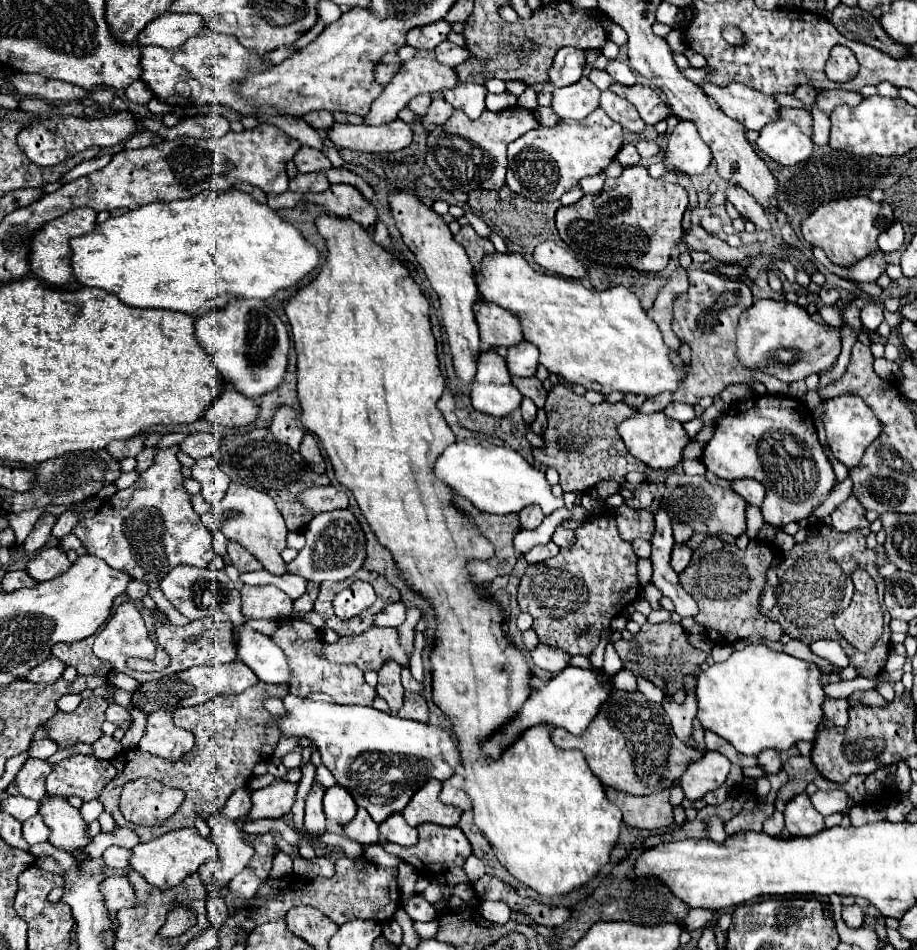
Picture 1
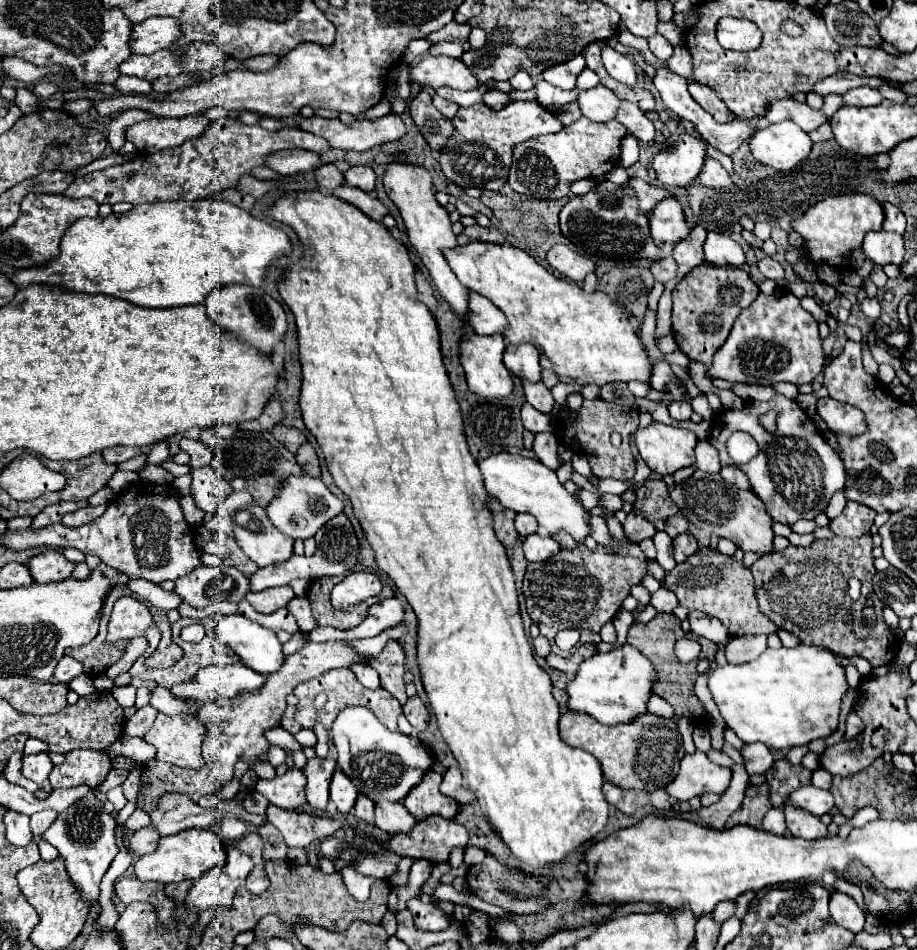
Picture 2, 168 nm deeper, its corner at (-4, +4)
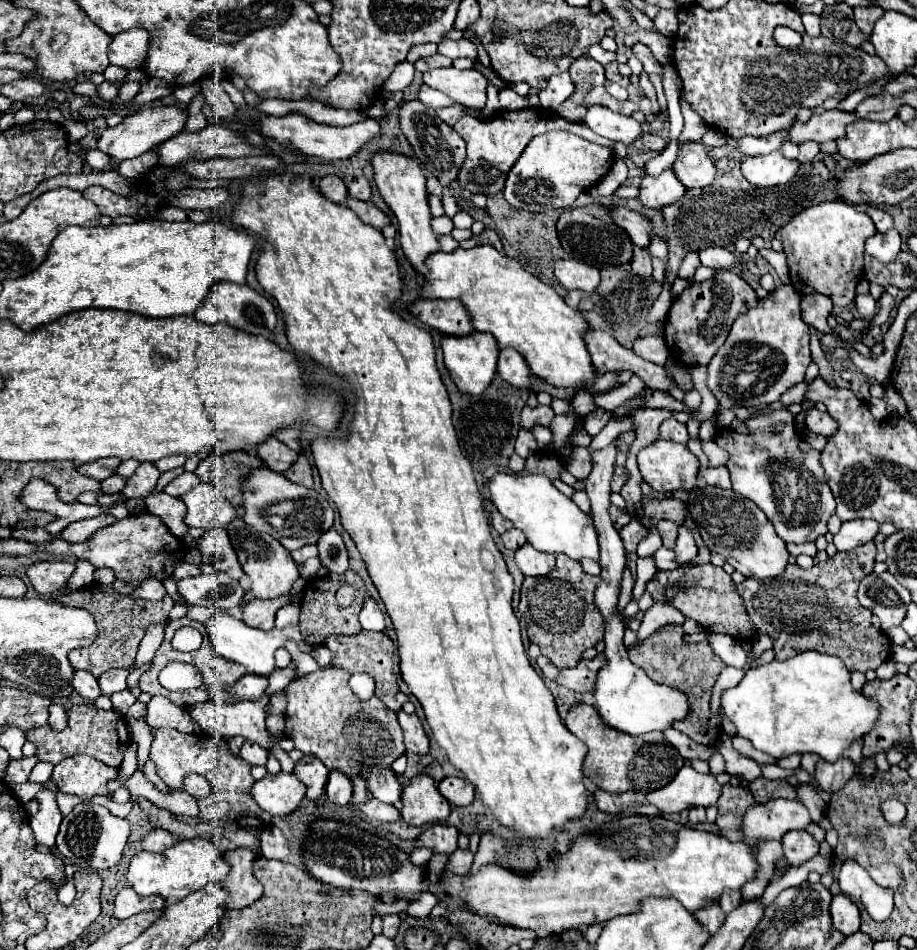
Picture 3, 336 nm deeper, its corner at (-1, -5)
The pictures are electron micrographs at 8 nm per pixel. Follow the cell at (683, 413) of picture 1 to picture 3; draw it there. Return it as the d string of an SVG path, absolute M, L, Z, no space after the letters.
M674 417L668 418L660 426L660 438L664 440L674 440L680 444L686 444L690 439L686 424L679 422Z

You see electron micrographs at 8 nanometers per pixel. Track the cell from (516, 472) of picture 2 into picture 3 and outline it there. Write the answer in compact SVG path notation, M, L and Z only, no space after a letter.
M498 472L490 478L488 492L498 512L506 520L510 520L516 528L524 530L528 542L536 550L550 554L562 552L574 560L580 558L598 560L598 538L590 522L590 516L584 514L568 496L558 492L546 476Z

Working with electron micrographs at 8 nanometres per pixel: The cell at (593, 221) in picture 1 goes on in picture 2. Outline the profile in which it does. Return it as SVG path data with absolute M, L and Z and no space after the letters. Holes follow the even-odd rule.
M631 179L627 185L615 185L609 181L597 183L587 195L571 195L561 209L561 233L577 247L579 253L599 259L659 259L661 251L653 243L647 223L647 213L671 193L649 185L641 179ZM603 223L627 223L627 225L601 225Z

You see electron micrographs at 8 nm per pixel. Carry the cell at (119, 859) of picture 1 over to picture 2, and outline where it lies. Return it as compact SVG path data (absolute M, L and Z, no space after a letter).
M153 825L143 827L129 837L129 849L133 851L135 857L145 855L145 853L153 853L153 849L157 849L159 839L161 839L161 835L157 833L157 829Z

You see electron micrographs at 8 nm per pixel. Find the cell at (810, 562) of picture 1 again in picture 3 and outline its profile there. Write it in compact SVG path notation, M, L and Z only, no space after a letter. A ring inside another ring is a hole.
M874 542L862 544L850 552L838 552L826 562L814 564L810 570L798 564L788 564L782 576L766 580L744 580L738 584L738 594L744 598L746 610L754 626L774 640L778 660L786 660L804 650L838 656L846 668L866 672L876 670L890 656L888 636L872 626L872 612L856 600L858 584L872 572L876 558ZM846 612L852 620L846 632L838 624L838 614Z

